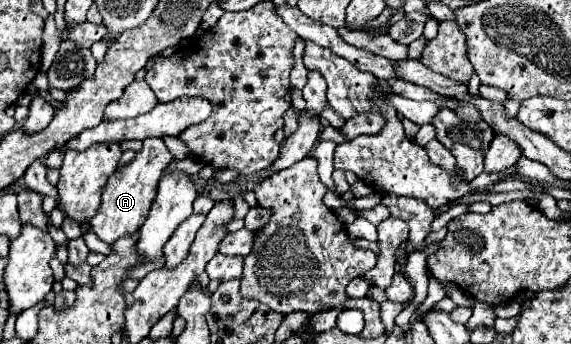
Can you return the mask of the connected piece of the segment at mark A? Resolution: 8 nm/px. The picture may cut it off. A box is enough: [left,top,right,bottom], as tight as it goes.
[91,138,173,244]

